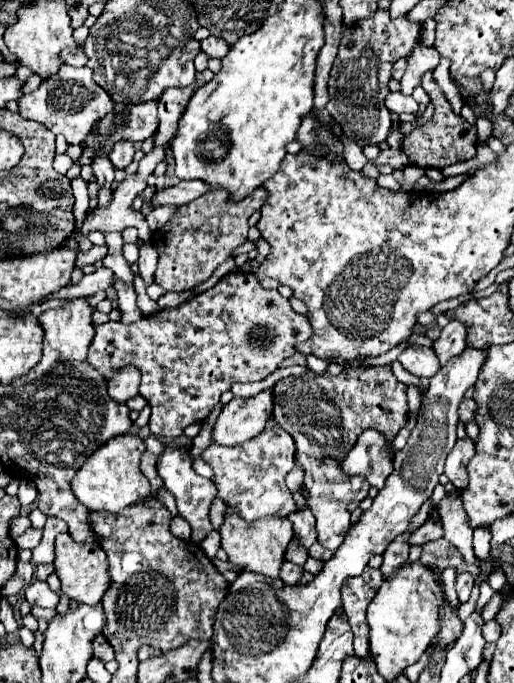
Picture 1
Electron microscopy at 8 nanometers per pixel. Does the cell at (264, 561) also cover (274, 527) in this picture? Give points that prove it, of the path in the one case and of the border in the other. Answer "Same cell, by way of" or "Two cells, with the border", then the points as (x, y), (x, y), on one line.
Same cell, by way of (265, 533)

